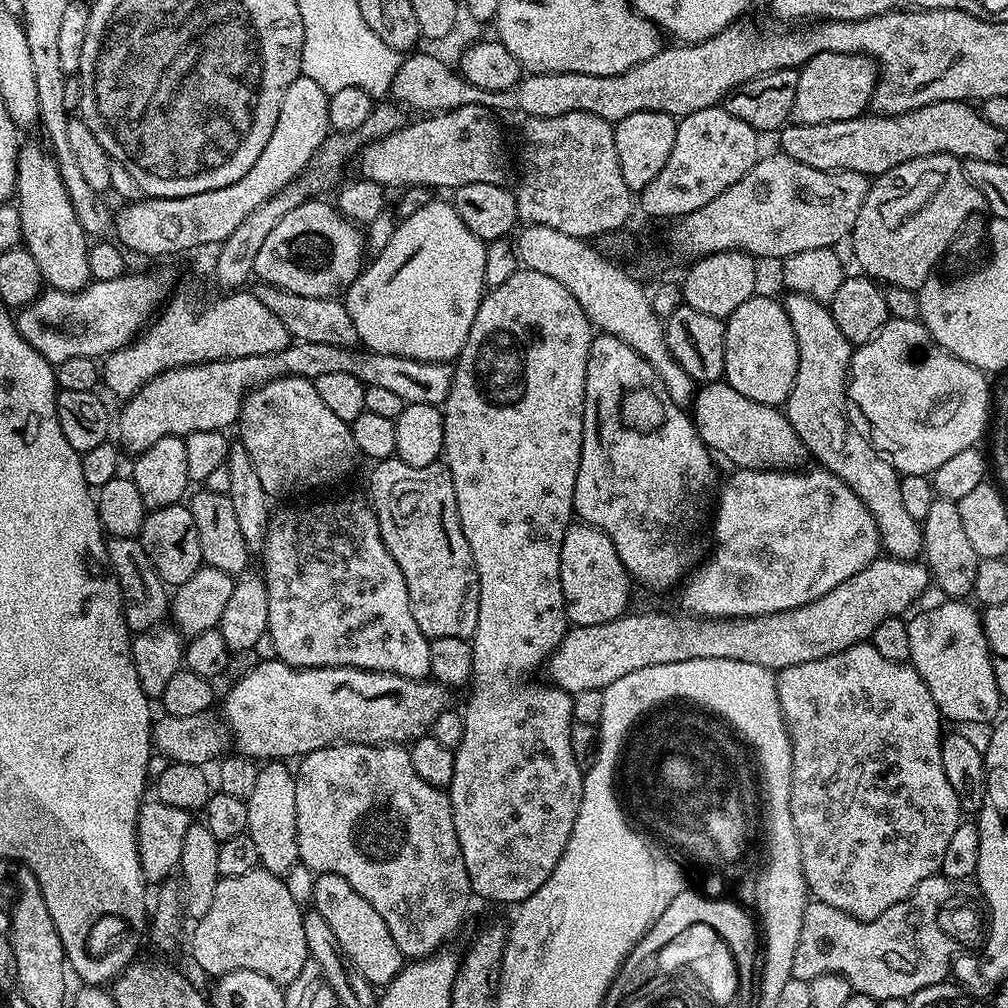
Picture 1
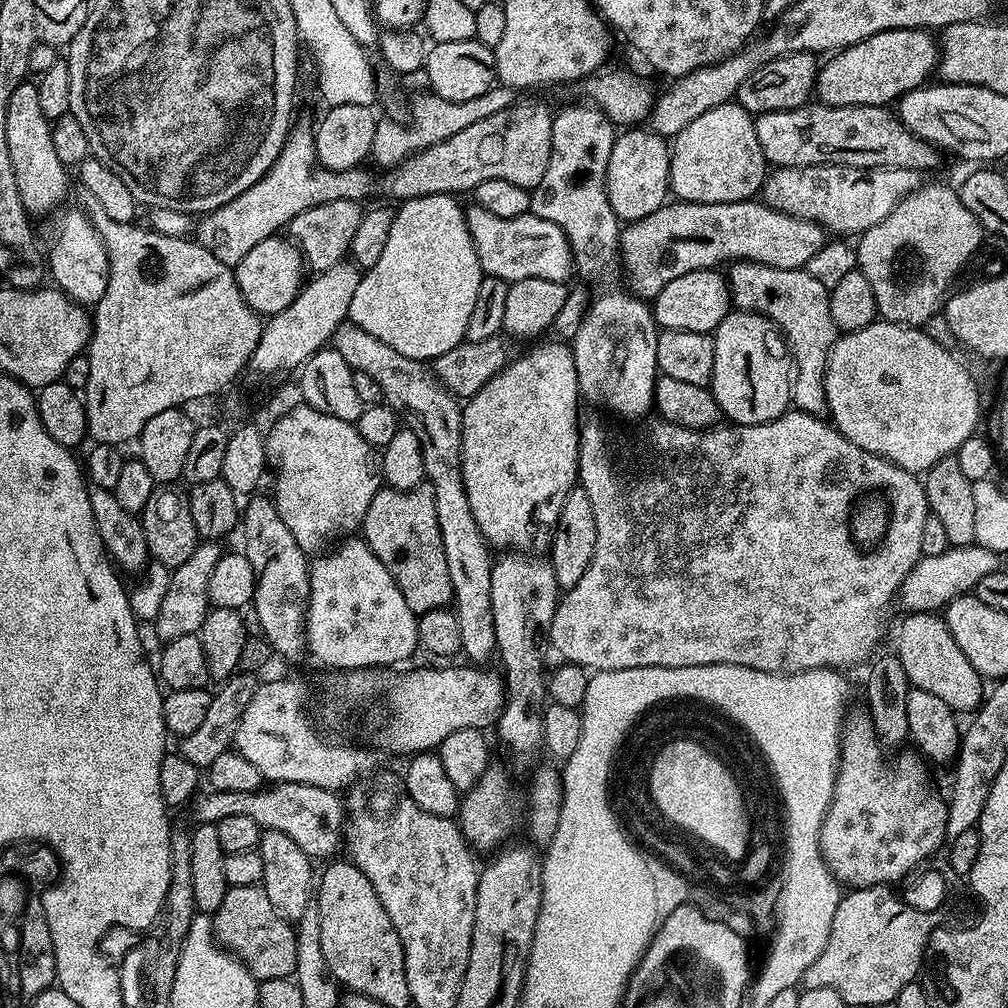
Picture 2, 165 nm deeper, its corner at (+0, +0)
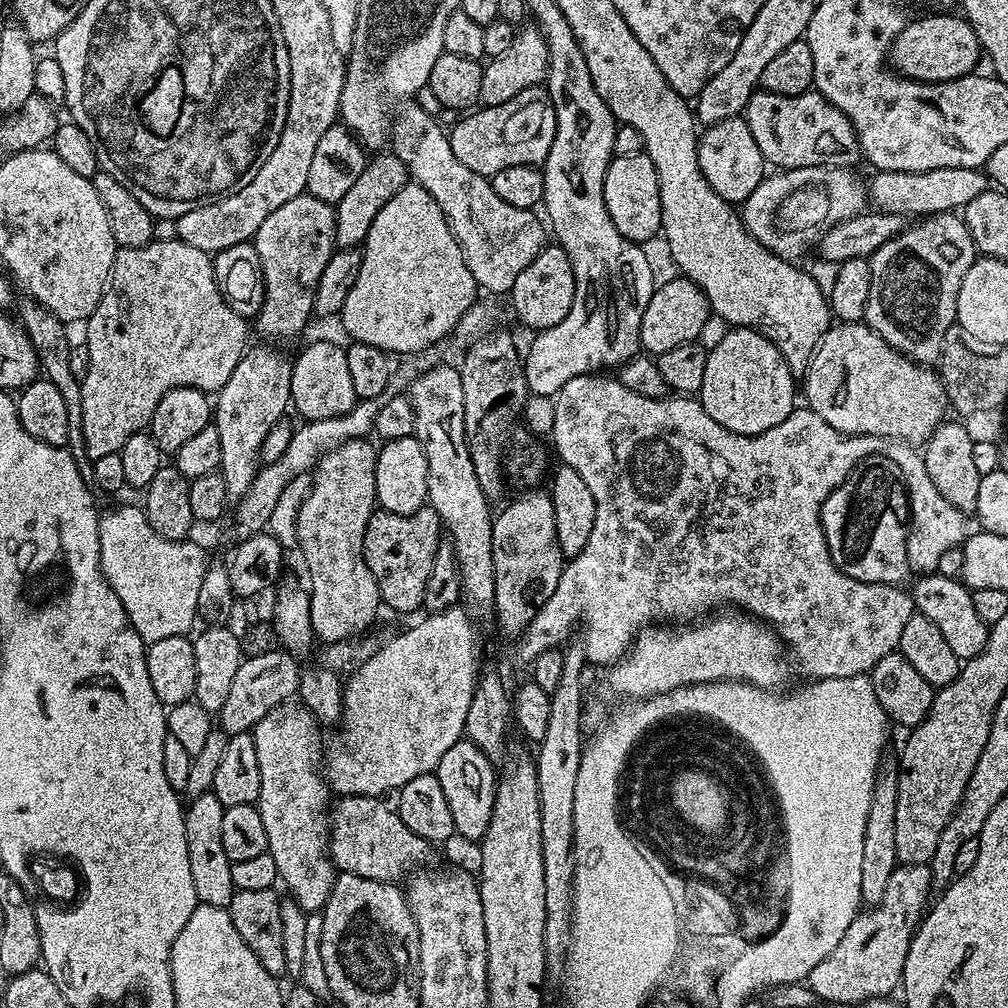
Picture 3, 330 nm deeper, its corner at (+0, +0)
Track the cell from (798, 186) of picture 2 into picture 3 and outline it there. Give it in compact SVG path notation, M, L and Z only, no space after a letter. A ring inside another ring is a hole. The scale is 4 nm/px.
M946 166L942 170L926 170L925 172L881 172L866 184L866 196L873 209L898 214L905 218L923 218L937 216L940 212L956 212L963 210L978 194L989 191L990 181L979 168L963 168L962 166Z

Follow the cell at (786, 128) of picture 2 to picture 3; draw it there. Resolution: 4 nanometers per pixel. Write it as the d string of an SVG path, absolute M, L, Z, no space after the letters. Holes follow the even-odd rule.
M815 90L797 96L756 91L744 108L742 119L750 126L758 150L773 169L801 168L802 166L834 166L851 169L861 163L862 153L854 126L838 106Z

